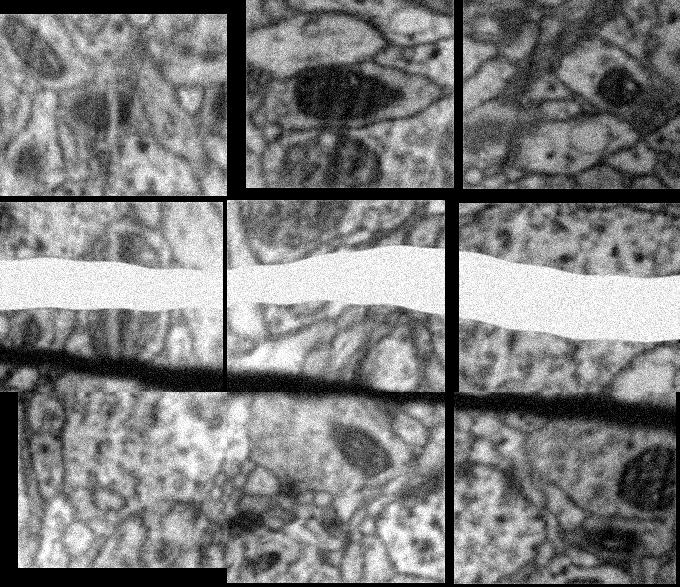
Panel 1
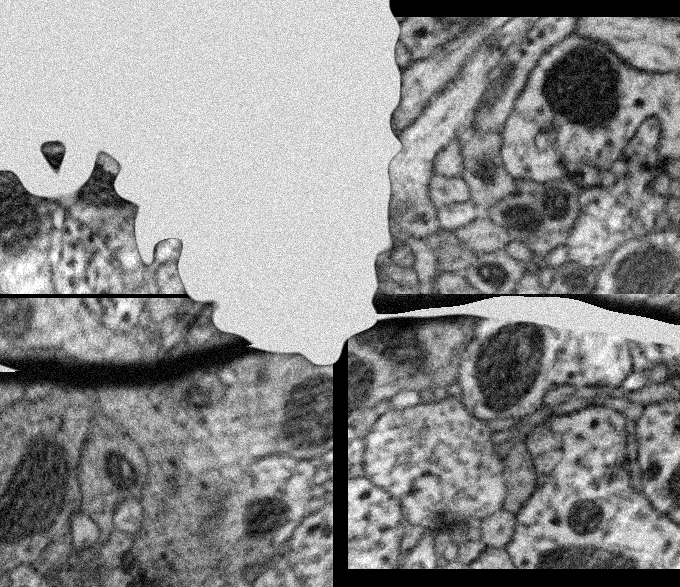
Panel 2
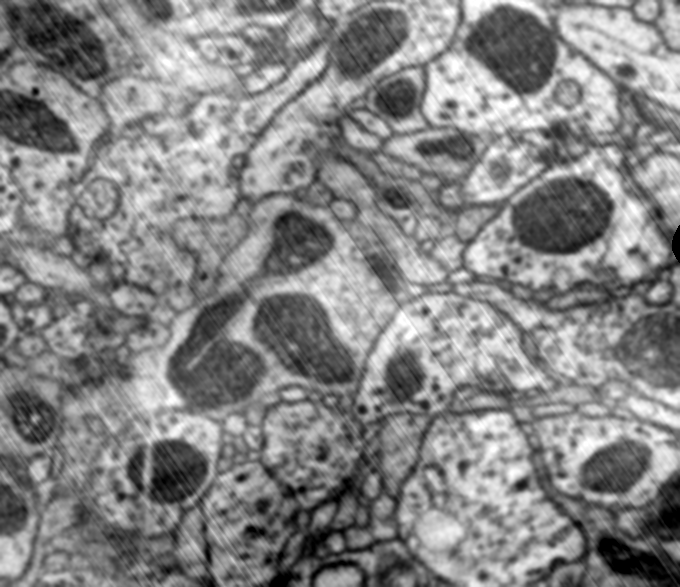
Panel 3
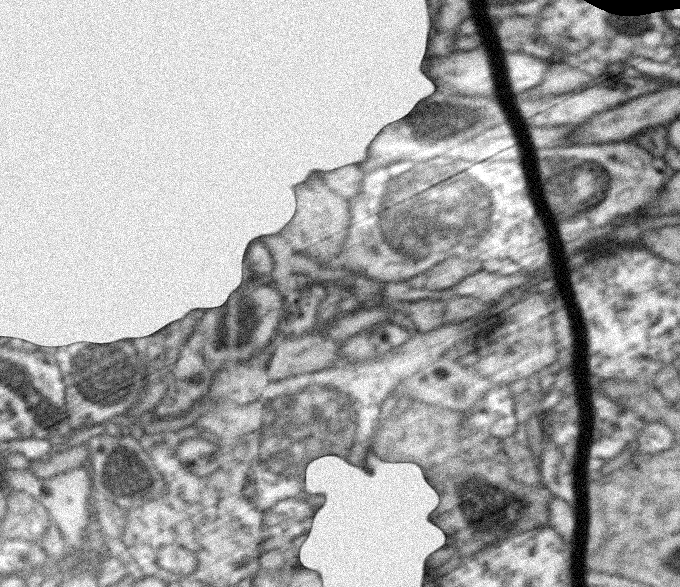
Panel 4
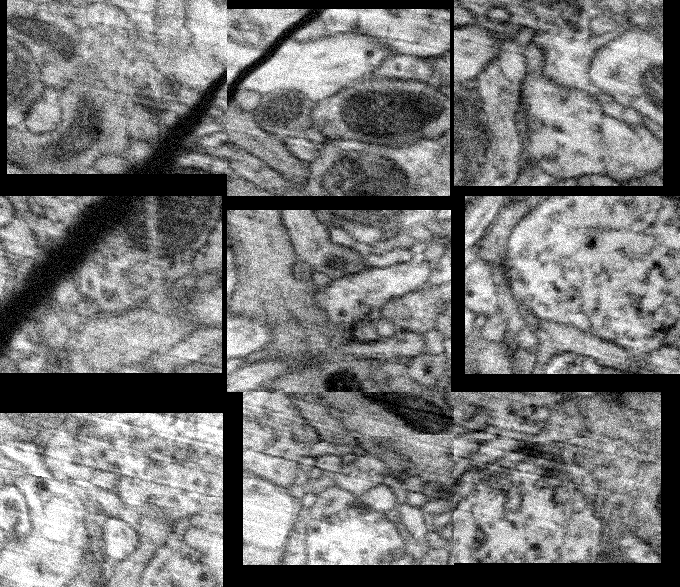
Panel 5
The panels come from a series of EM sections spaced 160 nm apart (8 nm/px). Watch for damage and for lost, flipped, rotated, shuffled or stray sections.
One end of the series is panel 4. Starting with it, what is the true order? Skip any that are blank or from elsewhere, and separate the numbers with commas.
4, 1, 5, 3, 2

